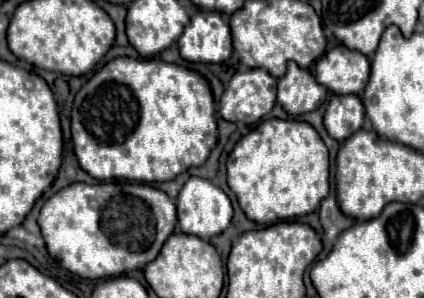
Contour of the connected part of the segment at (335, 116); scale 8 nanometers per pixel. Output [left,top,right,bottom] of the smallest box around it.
[324,95,364,141]

